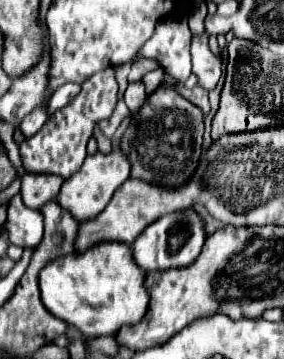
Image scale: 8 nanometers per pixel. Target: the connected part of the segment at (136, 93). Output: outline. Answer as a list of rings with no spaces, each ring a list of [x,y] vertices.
[[[135,82],[135,84],[127,86],[125,104],[129,106],[131,112],[137,112],[145,104],[145,98],[147,98],[147,92],[145,92],[145,86],[141,82]]]

